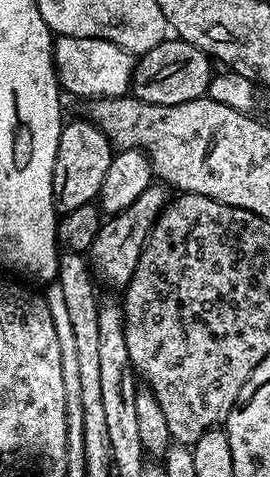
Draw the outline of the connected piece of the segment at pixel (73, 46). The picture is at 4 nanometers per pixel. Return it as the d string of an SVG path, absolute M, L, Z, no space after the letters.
M58 36L53 41L54 71L61 91L74 96L97 98L99 96L124 96L132 84L132 68L126 65L125 48L110 40L93 40L75 36Z

